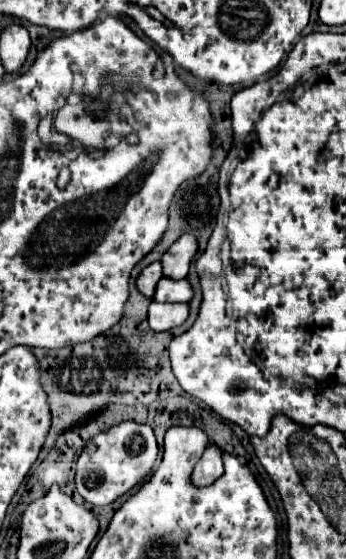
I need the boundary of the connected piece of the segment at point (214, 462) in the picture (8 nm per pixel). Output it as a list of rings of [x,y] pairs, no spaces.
[[[211,442],[200,462],[194,468],[192,474],[192,482],[196,482],[196,486],[210,486],[214,484],[220,476],[224,474],[224,466],[222,466],[222,452],[220,448]]]

